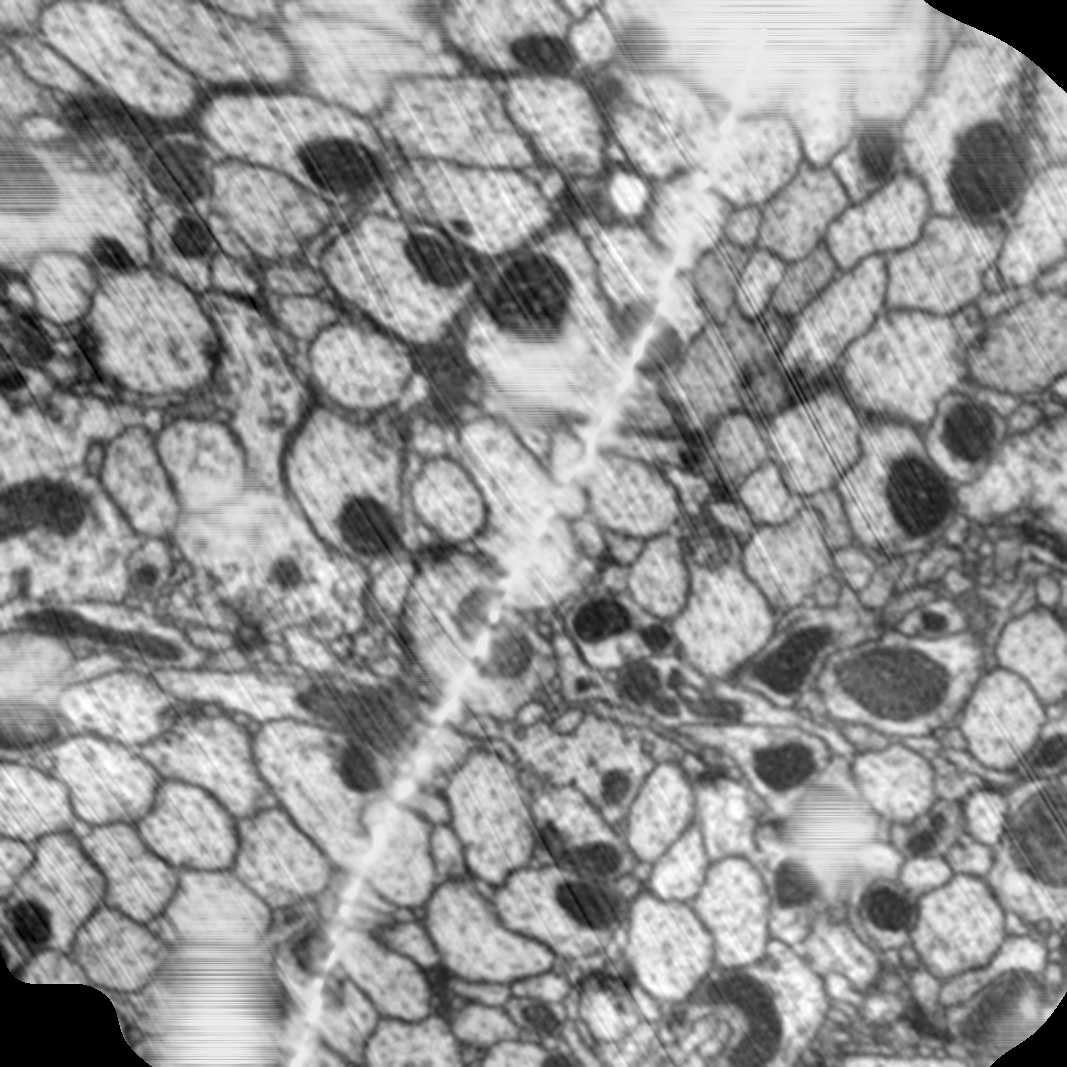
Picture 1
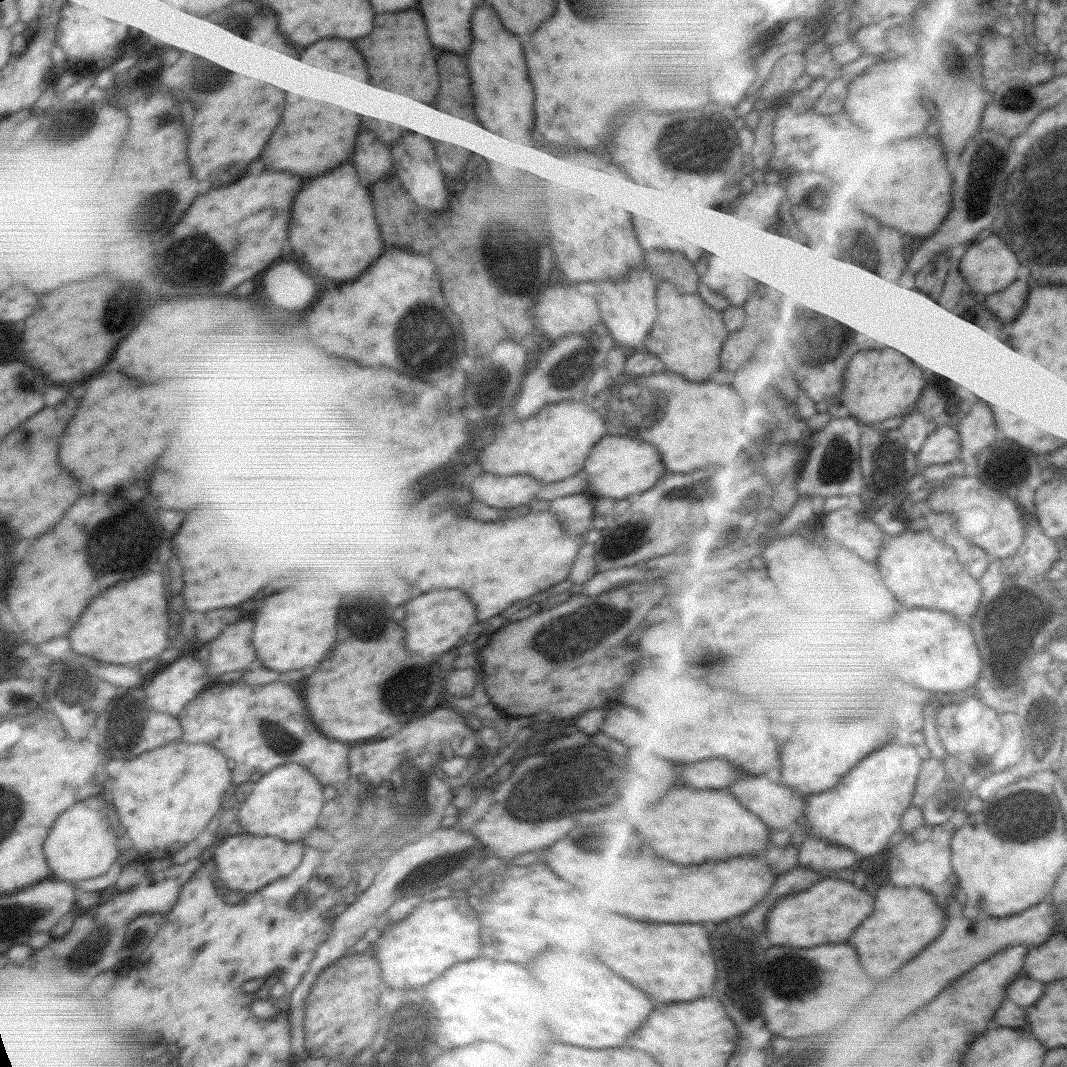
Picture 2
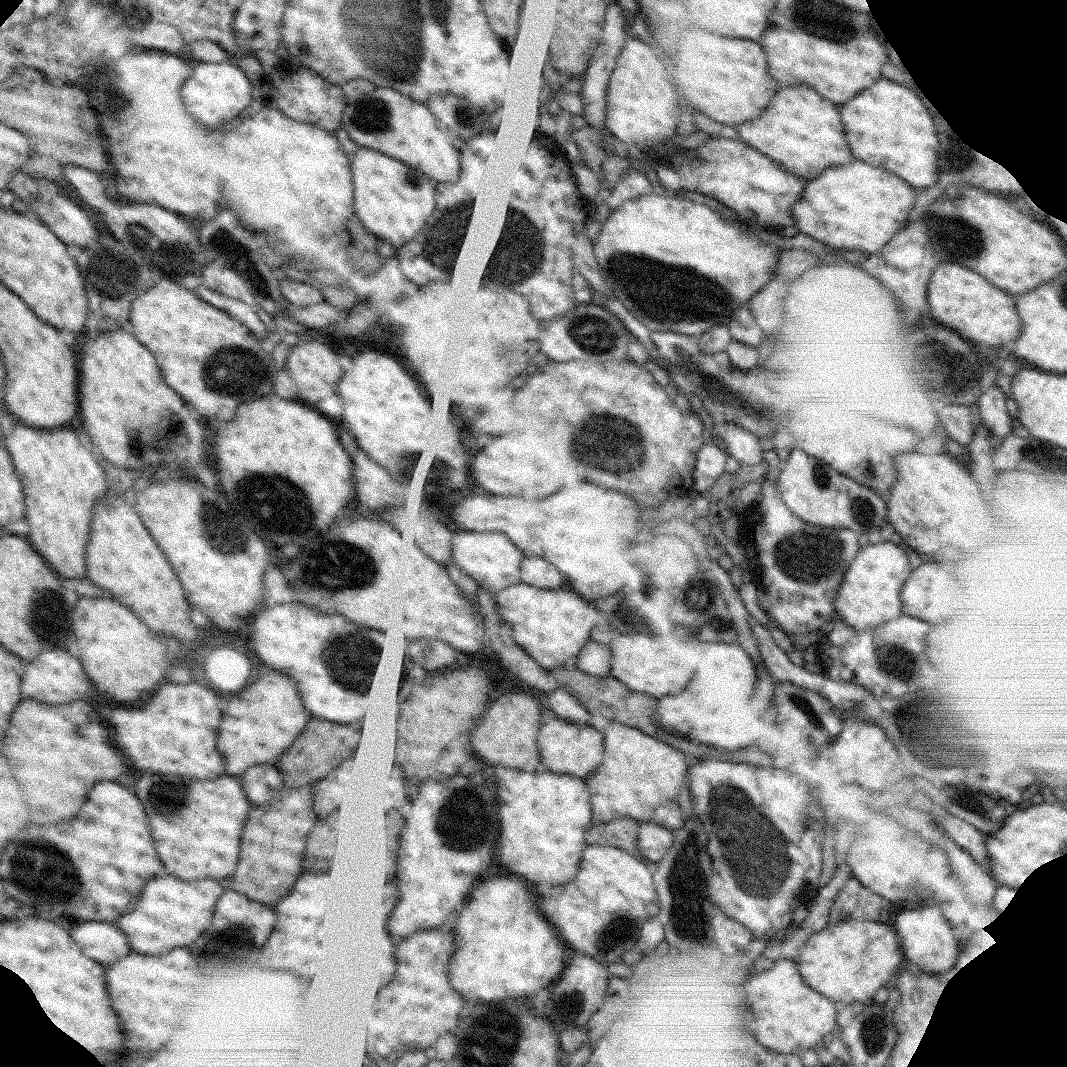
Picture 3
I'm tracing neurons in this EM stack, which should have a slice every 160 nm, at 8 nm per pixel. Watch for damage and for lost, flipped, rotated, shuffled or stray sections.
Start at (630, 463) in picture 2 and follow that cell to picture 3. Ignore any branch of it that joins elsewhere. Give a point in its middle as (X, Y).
(654, 666)

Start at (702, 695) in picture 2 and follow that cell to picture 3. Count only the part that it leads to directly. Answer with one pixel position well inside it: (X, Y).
(852, 442)

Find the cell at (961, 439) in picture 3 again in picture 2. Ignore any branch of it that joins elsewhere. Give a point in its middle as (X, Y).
(932, 772)

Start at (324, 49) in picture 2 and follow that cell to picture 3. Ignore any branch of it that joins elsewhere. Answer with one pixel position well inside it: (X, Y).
(197, 823)

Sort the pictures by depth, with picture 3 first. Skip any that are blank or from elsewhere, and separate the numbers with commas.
3, 1, 2

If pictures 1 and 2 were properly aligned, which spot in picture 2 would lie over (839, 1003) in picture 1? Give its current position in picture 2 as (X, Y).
(1062, 550)

